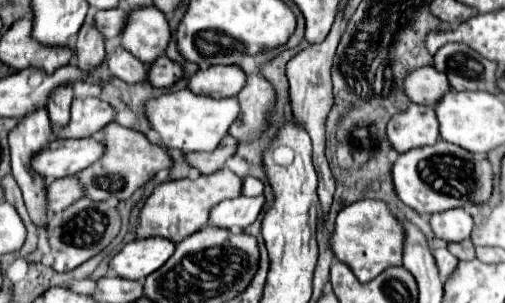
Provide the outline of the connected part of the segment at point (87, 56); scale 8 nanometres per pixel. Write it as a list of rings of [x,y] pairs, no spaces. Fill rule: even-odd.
[[[86,20],[76,40],[76,66],[82,72],[92,72],[102,62],[104,62],[104,38],[94,28],[92,20]]]

